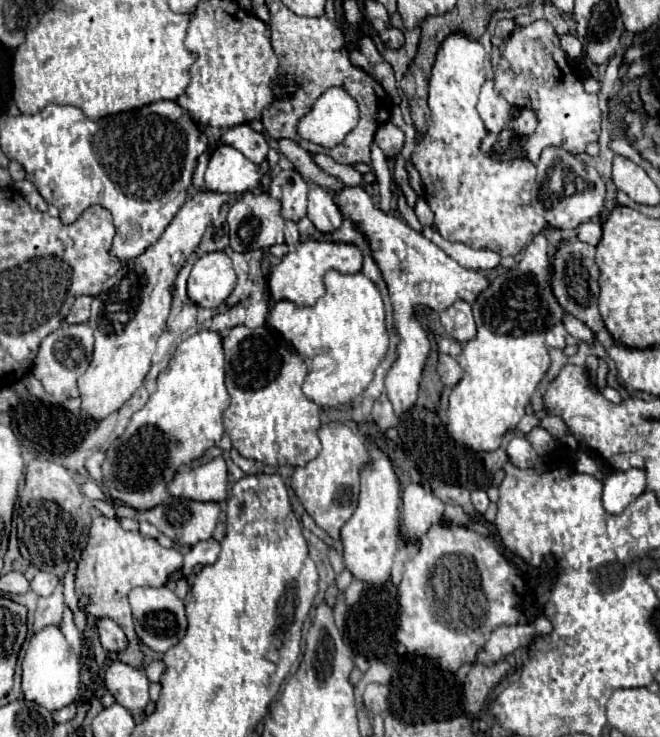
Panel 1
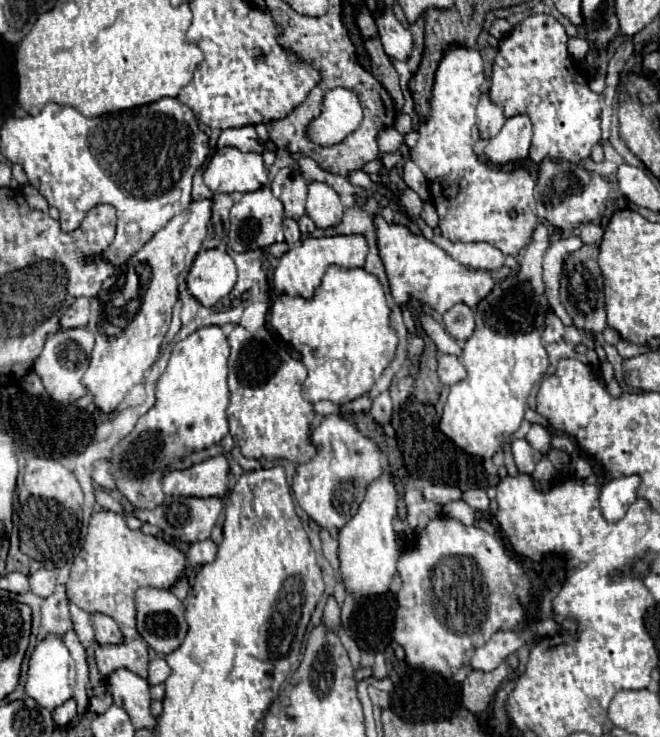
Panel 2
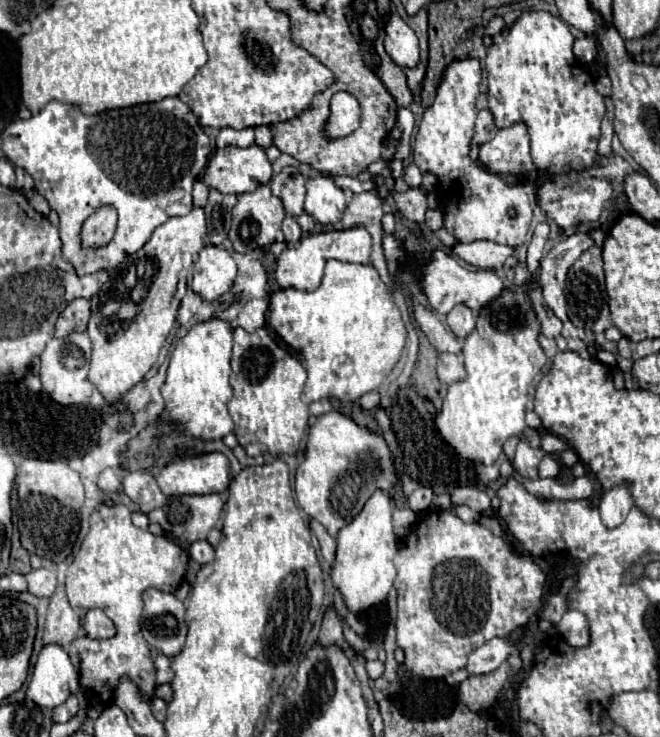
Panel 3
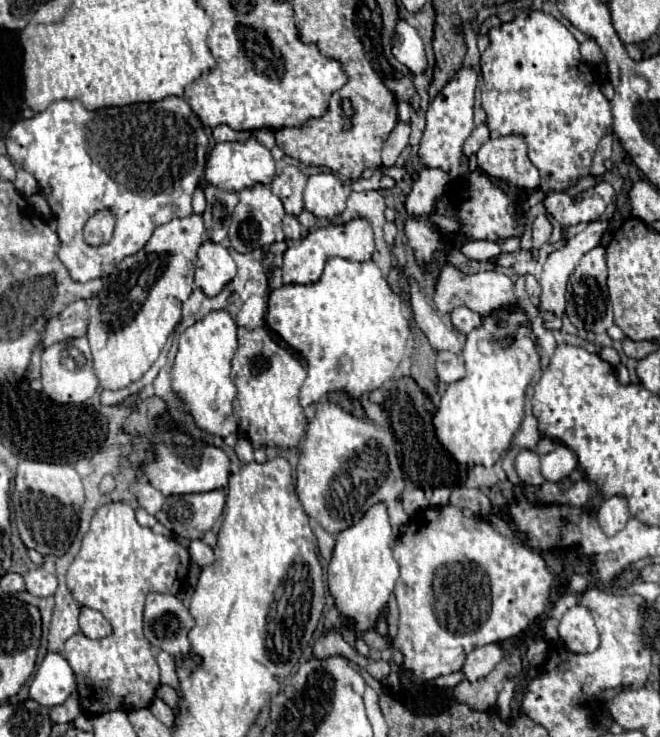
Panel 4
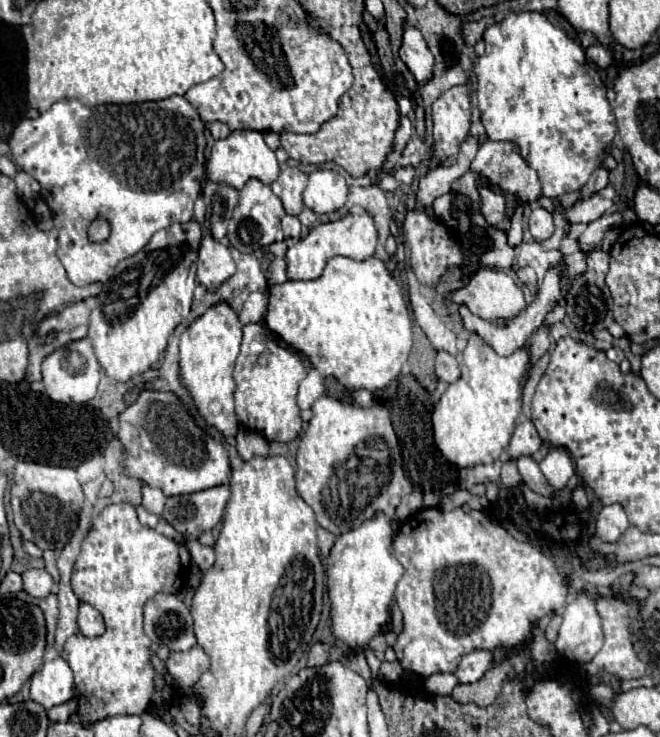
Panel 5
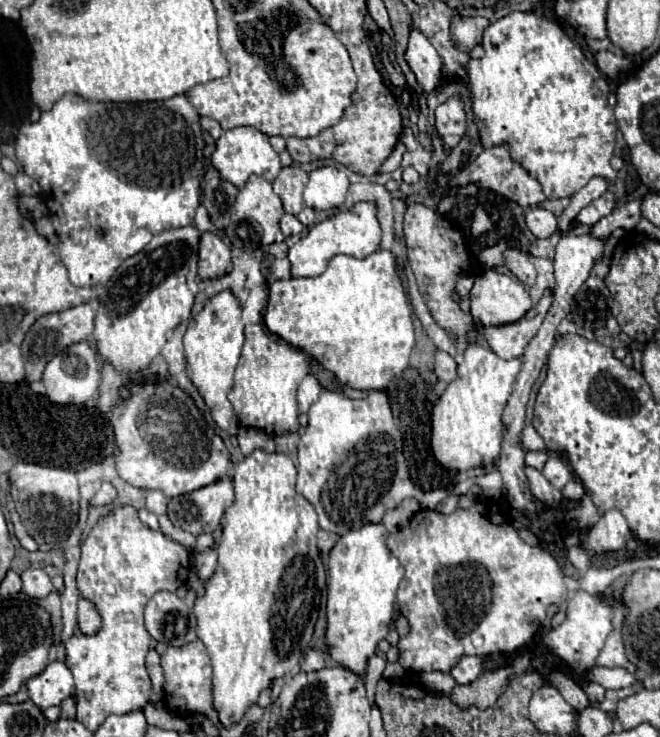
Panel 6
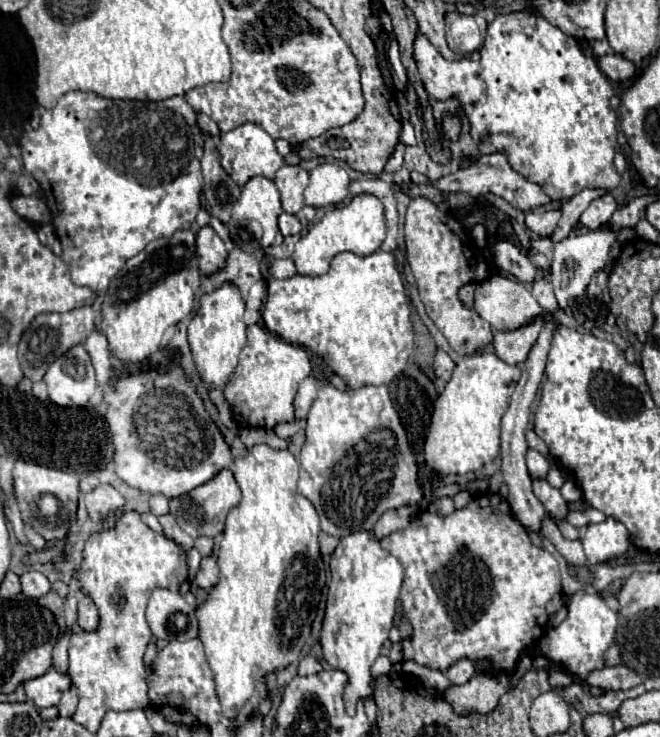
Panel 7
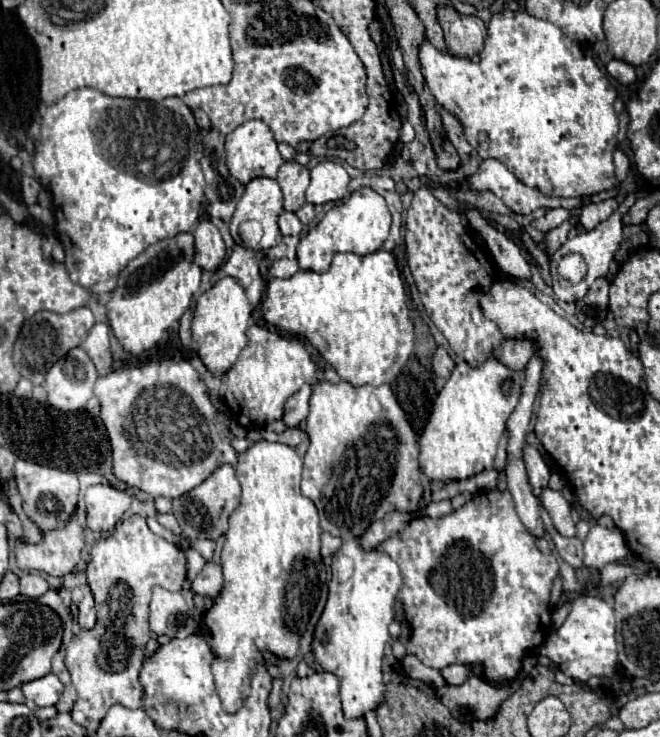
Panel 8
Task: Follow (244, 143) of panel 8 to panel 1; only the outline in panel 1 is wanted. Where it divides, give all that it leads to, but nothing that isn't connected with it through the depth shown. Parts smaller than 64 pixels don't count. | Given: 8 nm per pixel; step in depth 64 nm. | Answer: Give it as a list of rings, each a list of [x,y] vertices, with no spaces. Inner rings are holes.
[[[218,146],[208,162],[204,184],[210,192],[248,192],[260,186],[262,182],[262,172],[260,166],[242,152],[238,152],[232,146]]]

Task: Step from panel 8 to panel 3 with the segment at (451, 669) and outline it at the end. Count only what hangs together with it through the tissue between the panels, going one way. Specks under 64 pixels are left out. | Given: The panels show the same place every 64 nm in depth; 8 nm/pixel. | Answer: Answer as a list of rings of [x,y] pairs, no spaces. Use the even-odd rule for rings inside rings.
[[[492,638],[488,640],[484,646],[476,648],[470,656],[468,656],[468,674],[470,676],[480,676],[480,674],[488,674],[492,670],[496,670],[510,654],[512,644],[508,644],[506,638]]]

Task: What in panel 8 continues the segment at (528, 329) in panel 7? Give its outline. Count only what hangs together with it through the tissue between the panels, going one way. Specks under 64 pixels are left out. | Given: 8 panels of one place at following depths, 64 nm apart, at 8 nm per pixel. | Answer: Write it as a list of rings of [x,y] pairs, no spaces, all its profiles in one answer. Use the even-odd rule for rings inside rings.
[[[504,340],[500,344],[498,360],[510,370],[524,372],[528,360],[532,358],[532,342],[530,340]]]

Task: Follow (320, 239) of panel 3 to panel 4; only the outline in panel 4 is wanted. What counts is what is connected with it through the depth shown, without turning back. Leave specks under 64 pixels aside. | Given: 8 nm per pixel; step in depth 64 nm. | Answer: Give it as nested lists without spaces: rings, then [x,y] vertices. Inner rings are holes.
[[[354,218],[352,222],[338,224],[338,226],[334,224],[322,226],[312,230],[302,242],[296,242],[292,248],[284,252],[282,278],[284,284],[312,284],[318,282],[318,278],[322,276],[328,258],[340,256],[354,262],[366,262],[372,258],[372,252],[374,252],[374,234],[372,234],[372,226],[368,226],[364,218]]]

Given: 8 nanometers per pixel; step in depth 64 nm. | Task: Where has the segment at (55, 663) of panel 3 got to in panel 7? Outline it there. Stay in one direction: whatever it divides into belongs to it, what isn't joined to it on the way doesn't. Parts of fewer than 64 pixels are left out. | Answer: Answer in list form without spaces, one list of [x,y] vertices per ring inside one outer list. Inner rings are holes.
[[[50,668],[44,676],[32,678],[24,682],[26,696],[38,706],[38,708],[48,708],[56,706],[60,702],[62,692],[70,686],[70,678],[64,674],[58,674],[54,668]]]

